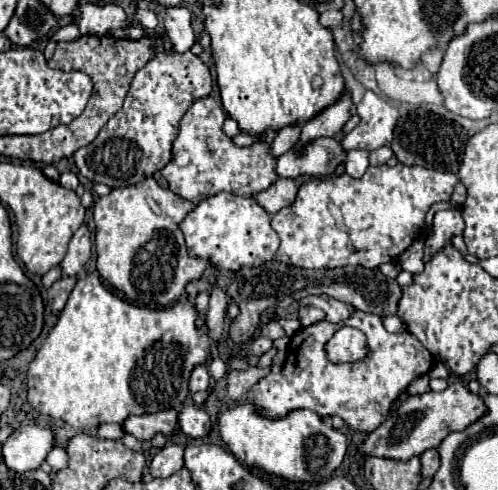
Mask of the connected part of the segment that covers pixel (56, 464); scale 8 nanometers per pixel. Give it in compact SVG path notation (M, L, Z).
M52 448L52 450L48 452L48 458L46 458L46 462L50 464L50 468L52 468L54 472L58 472L58 470L66 468L66 464L68 464L66 450L64 450L64 448Z

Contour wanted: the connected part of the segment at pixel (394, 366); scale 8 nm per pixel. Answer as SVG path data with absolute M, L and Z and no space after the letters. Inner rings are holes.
M354 310L346 320L338 324L320 320L306 328L300 328L298 334L290 338L288 356L282 370L276 374L270 372L268 376L260 378L248 390L246 400L252 402L256 406L256 412L264 418L284 418L292 410L308 408L316 412L320 418L340 416L350 428L372 432L386 420L390 404L408 388L412 380L426 374L430 366L432 356L414 334L390 334L384 328L380 316ZM342 326L352 326L366 334L370 348L368 358L356 364L328 362L324 344Z

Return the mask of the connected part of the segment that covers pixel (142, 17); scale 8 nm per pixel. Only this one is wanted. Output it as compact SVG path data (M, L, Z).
M142 8L142 10L136 12L136 22L142 24L142 26L146 28L146 32L156 30L156 26L158 26L158 18L156 18L156 14L154 14L152 10L146 10L146 8Z

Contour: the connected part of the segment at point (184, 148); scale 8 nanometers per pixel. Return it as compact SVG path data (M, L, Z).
M212 96L196 100L180 122L180 132L172 144L172 160L162 170L170 190L194 204L218 192L252 196L278 180L278 174L274 172L276 158L270 154L268 144L254 142L246 148L234 146L232 140L222 132L224 118L226 114L220 102L216 102Z

